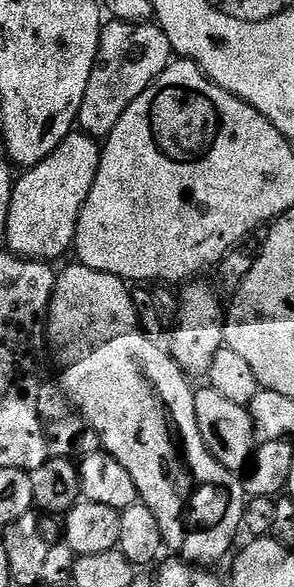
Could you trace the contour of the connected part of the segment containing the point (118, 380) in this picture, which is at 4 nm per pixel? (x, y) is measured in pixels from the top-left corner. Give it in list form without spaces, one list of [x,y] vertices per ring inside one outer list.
[[[72,265],[57,275],[55,292],[51,298],[51,314],[47,316],[47,342],[50,354],[59,363],[64,363],[63,379],[61,378],[61,390],[71,400],[72,407],[82,415],[83,420],[97,433],[99,445],[107,454],[112,455],[117,461],[121,461],[121,469],[133,477],[133,485],[137,485],[137,493],[140,500],[153,509],[153,517],[157,517],[157,525],[161,525],[163,541],[168,552],[174,553],[184,563],[194,563],[204,569],[214,568],[214,563],[219,563],[227,554],[232,554],[236,546],[235,538],[239,531],[244,530],[243,514],[247,508],[247,488],[244,480],[236,472],[225,469],[209,453],[205,441],[201,441],[201,429],[197,429],[197,409],[195,408],[195,391],[190,387],[188,376],[177,365],[177,361],[171,355],[166,346],[158,347],[156,340],[140,329],[139,315],[135,312],[135,302],[131,300],[131,291],[124,280],[109,273],[101,273],[97,269],[89,269],[82,265]]]

